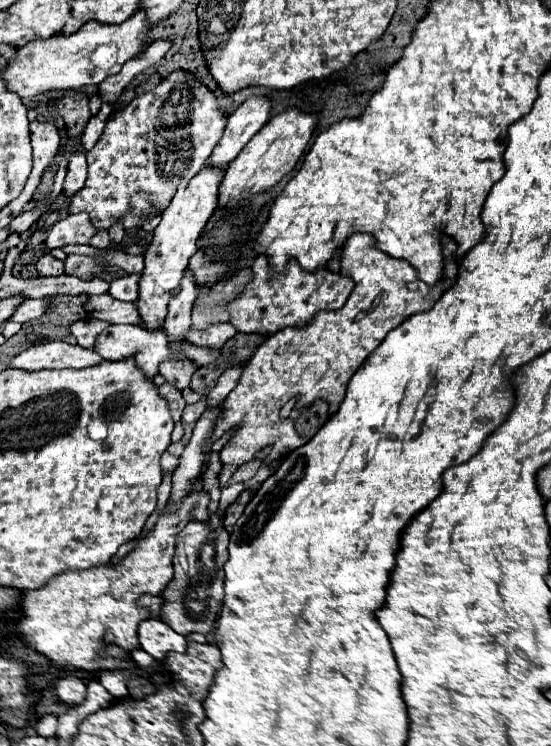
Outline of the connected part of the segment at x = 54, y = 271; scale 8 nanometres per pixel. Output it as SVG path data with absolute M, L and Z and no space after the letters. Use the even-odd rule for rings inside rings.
M47 252L37 260L37 272L39 276L57 276L65 272L65 266L63 266L63 260L57 260Z

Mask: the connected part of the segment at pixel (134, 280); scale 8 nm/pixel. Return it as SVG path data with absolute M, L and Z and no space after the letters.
M129 274L123 278L117 278L111 282L109 294L117 300L125 302L137 302L139 300L139 274Z

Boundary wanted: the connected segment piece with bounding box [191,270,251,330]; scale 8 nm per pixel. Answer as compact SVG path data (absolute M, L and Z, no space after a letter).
M239 270L229 280L215 284L207 292L201 292L193 304L191 328L193 330L205 330L211 324L229 322L229 312L225 310L225 304L229 300L233 300L245 288L245 284L249 280L251 280L249 270Z

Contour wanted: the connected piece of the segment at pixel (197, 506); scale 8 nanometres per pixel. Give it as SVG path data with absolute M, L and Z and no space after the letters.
M197 482L191 488L191 494L183 500L181 508L177 512L167 512L163 510L163 514L159 516L155 528L139 540L139 544L117 564L101 564L97 568L89 568L89 570L69 570L63 572L55 578L51 578L43 588L39 590L25 590L23 592L23 620L19 626L19 632L27 638L27 644L31 648L35 648L39 654L47 656L53 662L65 664L65 666L73 666L79 670L119 670L119 668L129 668L127 662L121 660L113 660L109 656L101 656L101 648L109 642L119 644L121 648L125 648L127 652L139 648L139 640L137 640L137 626L141 620L151 618L151 614L143 608L139 608L135 602L141 594L161 594L163 588L167 586L167 582L173 578L173 554L175 554L175 540L177 534L181 532L181 528L191 520L207 520L209 512L207 512L207 500L199 500L199 492L201 484Z

